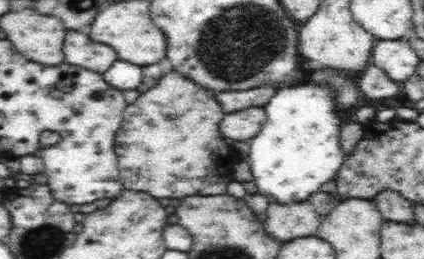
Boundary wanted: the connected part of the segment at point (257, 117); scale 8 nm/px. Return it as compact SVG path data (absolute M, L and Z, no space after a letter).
M261 107L224 115L219 123L218 131L222 138L233 139L241 143L249 143L254 139L266 123L266 112Z

